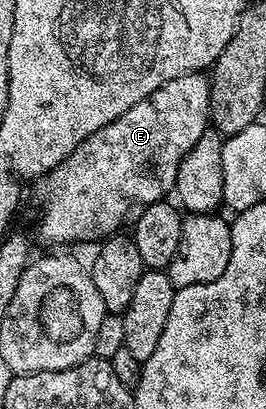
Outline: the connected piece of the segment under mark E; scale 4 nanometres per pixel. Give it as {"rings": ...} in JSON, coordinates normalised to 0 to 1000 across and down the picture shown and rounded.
{"rings":[[[729,174],[680,188],[650,188],[650,198],[620,198],[620,208],[605,208],[605,218],[579,222],[556,242],[515,247],[515,257],[500,257],[500,267],[485,267],[485,276],[455,276],[455,286],[440,286],[440,296],[410,296],[410,306],[365,315],[365,325],[320,335],[320,345],[305,345],[305,355],[289,355],[289,364],[274,364],[274,374],[259,374],[259,384],[244,384],[177,428],[158,430],[154,450],[162,447],[162,460],[147,467],[150,579],[177,594],[297,594],[308,584],[357,584],[353,589],[372,589],[391,579],[414,579],[459,567],[466,562],[462,553],[474,545],[477,553],[508,548],[530,531],[530,521],[545,521],[545,511],[560,511],[560,501],[609,496],[647,474],[658,445],[665,443],[665,413],[680,403],[695,374],[711,374],[711,364],[726,364],[726,355],[741,355],[741,335],[756,335],[756,325],[786,318],[789,289],[793,208],[774,181]]]}

